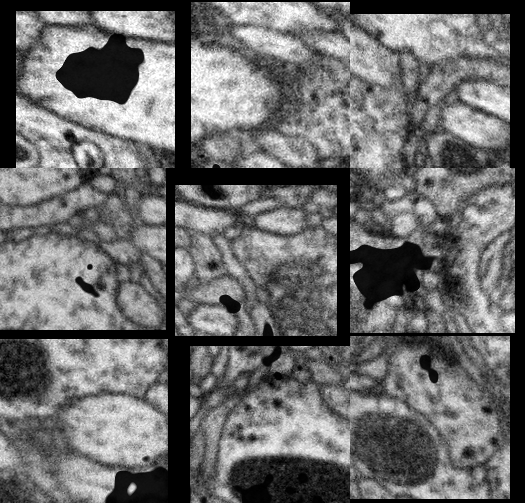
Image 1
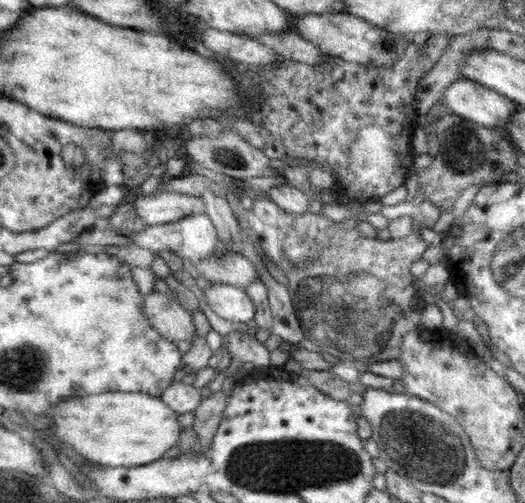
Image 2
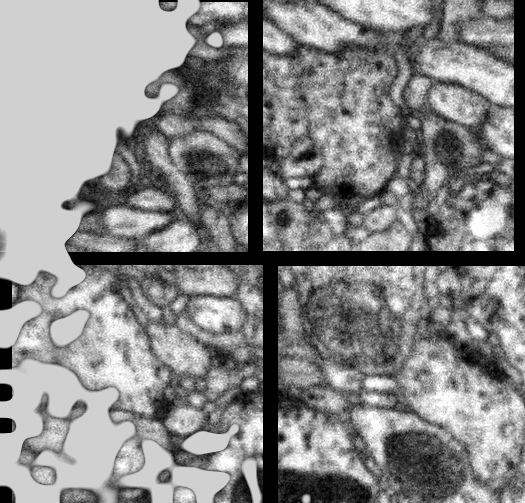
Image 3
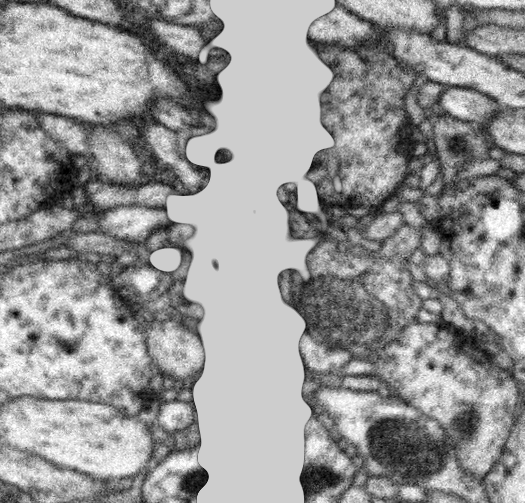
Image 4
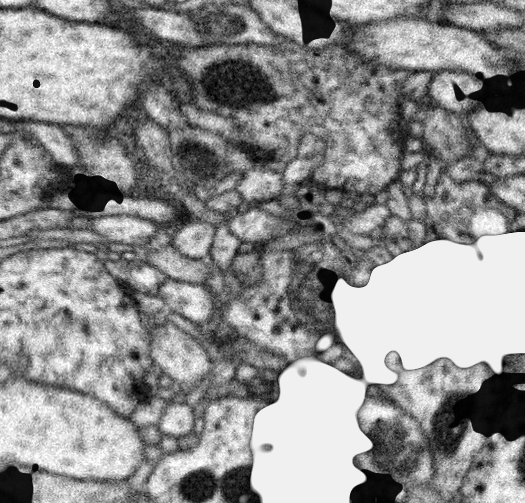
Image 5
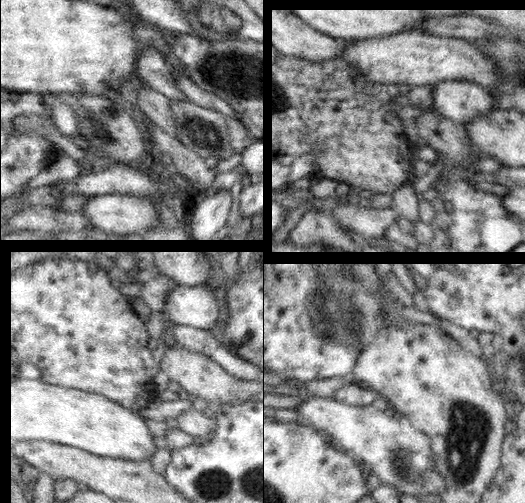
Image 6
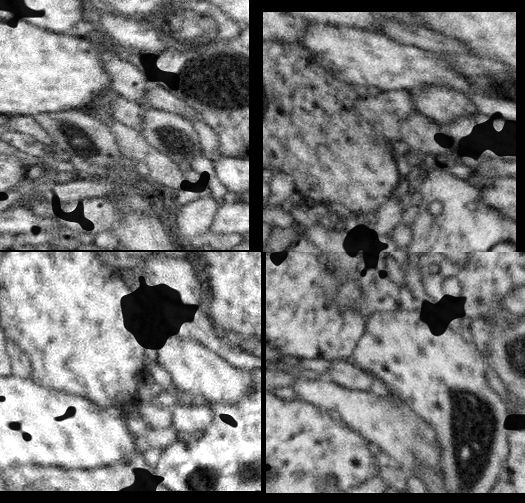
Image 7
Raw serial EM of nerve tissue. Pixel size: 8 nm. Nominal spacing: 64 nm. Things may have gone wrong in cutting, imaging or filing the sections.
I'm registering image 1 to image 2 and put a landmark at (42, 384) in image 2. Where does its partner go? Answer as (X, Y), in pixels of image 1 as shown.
(32, 384)

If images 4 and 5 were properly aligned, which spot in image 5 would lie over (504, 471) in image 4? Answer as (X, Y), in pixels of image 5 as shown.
(483, 470)

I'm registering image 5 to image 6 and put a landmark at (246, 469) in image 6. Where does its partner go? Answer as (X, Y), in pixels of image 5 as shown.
(232, 471)

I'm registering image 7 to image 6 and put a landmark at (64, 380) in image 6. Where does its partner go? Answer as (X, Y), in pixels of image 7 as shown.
(53, 379)

